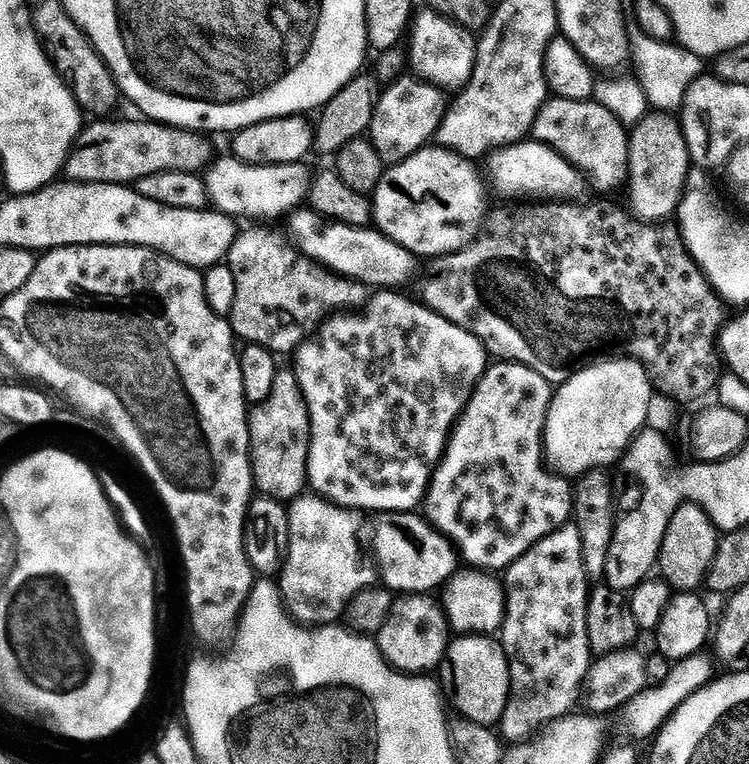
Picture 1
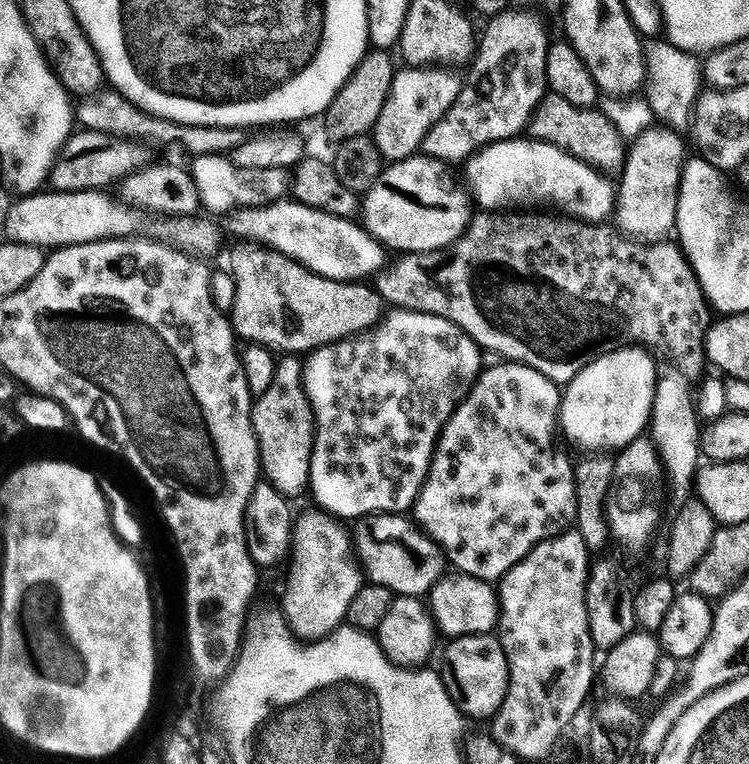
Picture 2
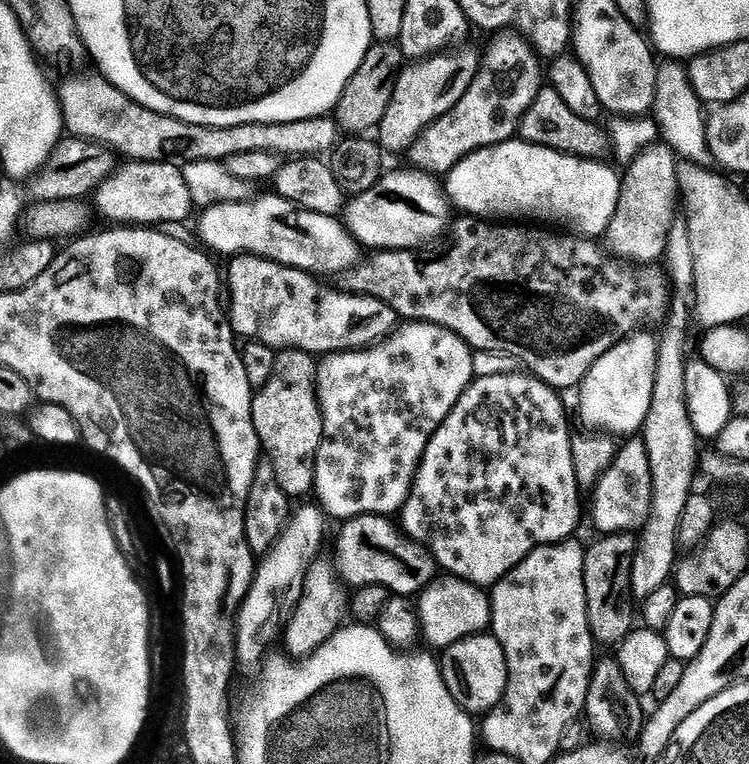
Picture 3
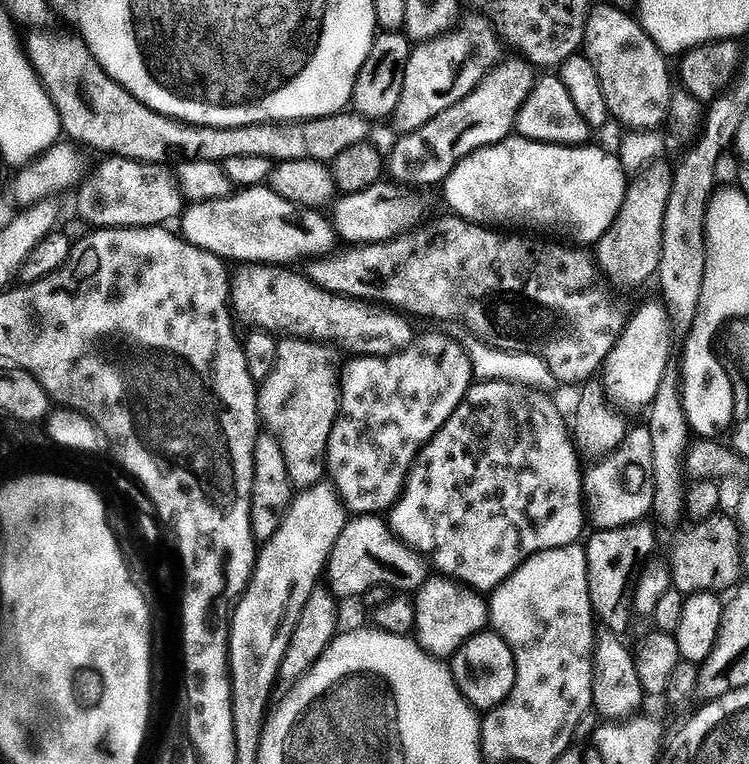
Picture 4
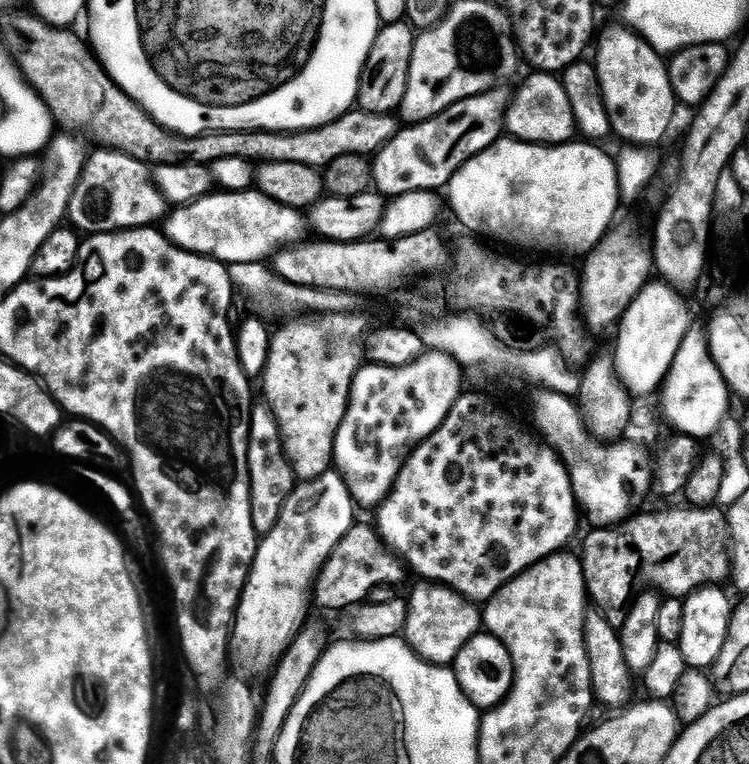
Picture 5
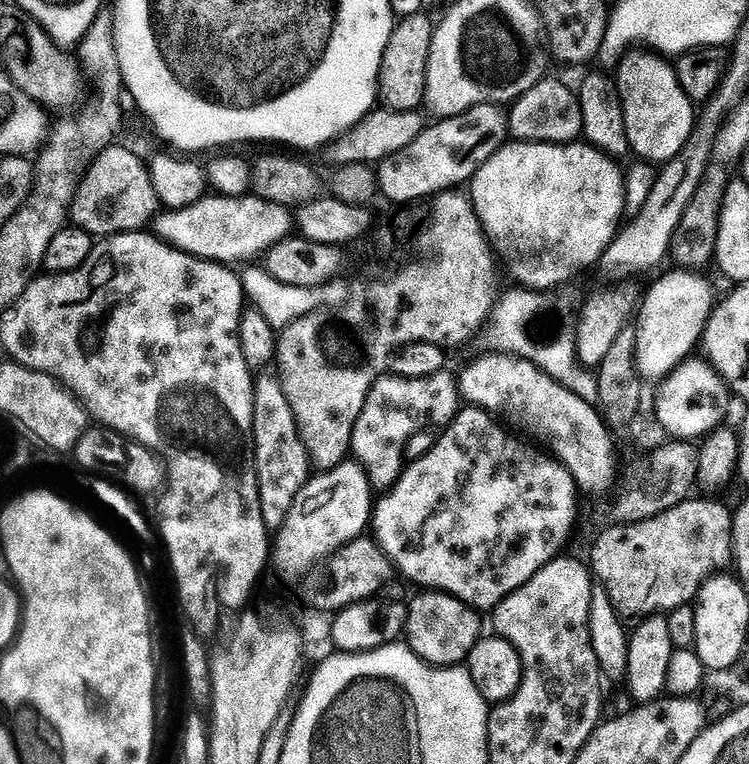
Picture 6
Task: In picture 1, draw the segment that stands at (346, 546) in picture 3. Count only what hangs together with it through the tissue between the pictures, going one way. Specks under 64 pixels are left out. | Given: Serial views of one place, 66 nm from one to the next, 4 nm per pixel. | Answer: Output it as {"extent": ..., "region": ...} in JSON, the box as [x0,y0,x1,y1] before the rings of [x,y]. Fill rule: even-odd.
{"extent":[372,519,458,594],"region":[[[419,519],[408,520],[401,528],[392,524],[389,528],[378,529],[376,541],[372,544],[380,563],[383,587],[396,594],[431,593],[431,588],[439,589],[458,571],[458,552],[448,537],[439,535],[427,519]],[[391,540],[392,544],[388,544]]]}

